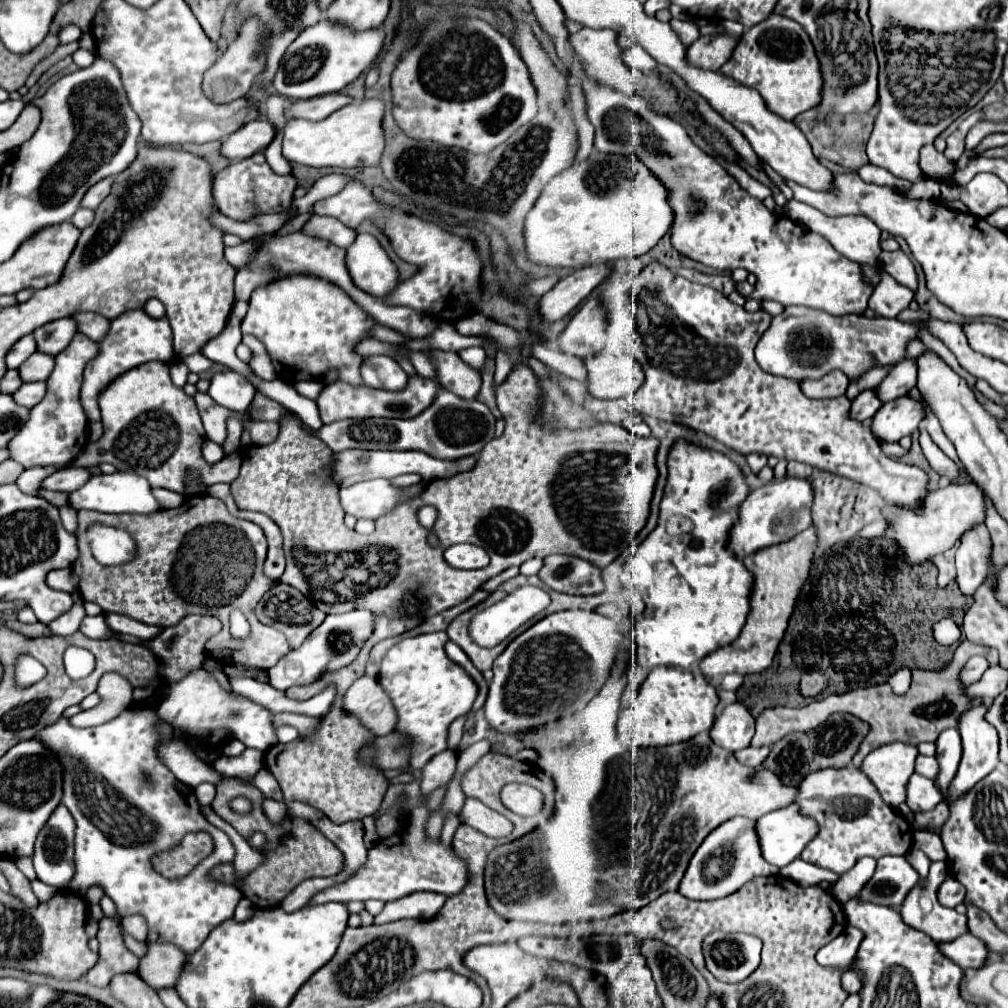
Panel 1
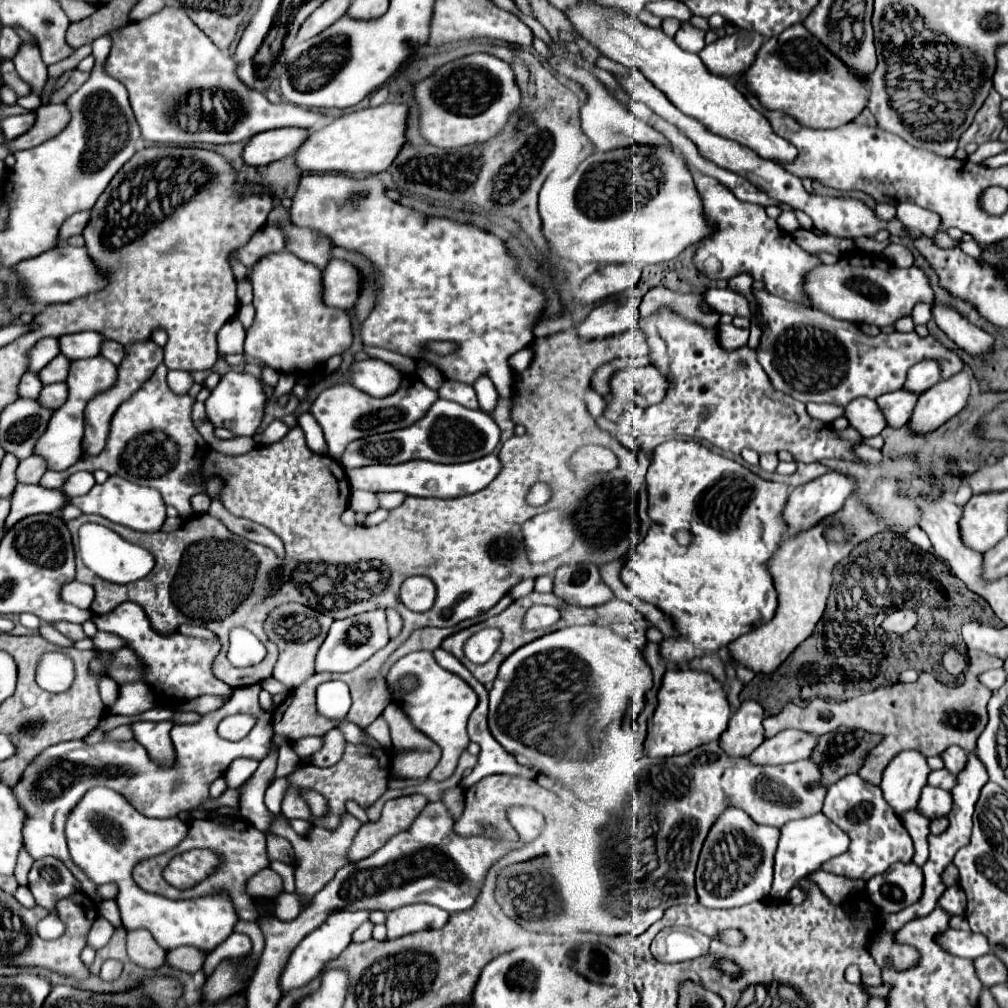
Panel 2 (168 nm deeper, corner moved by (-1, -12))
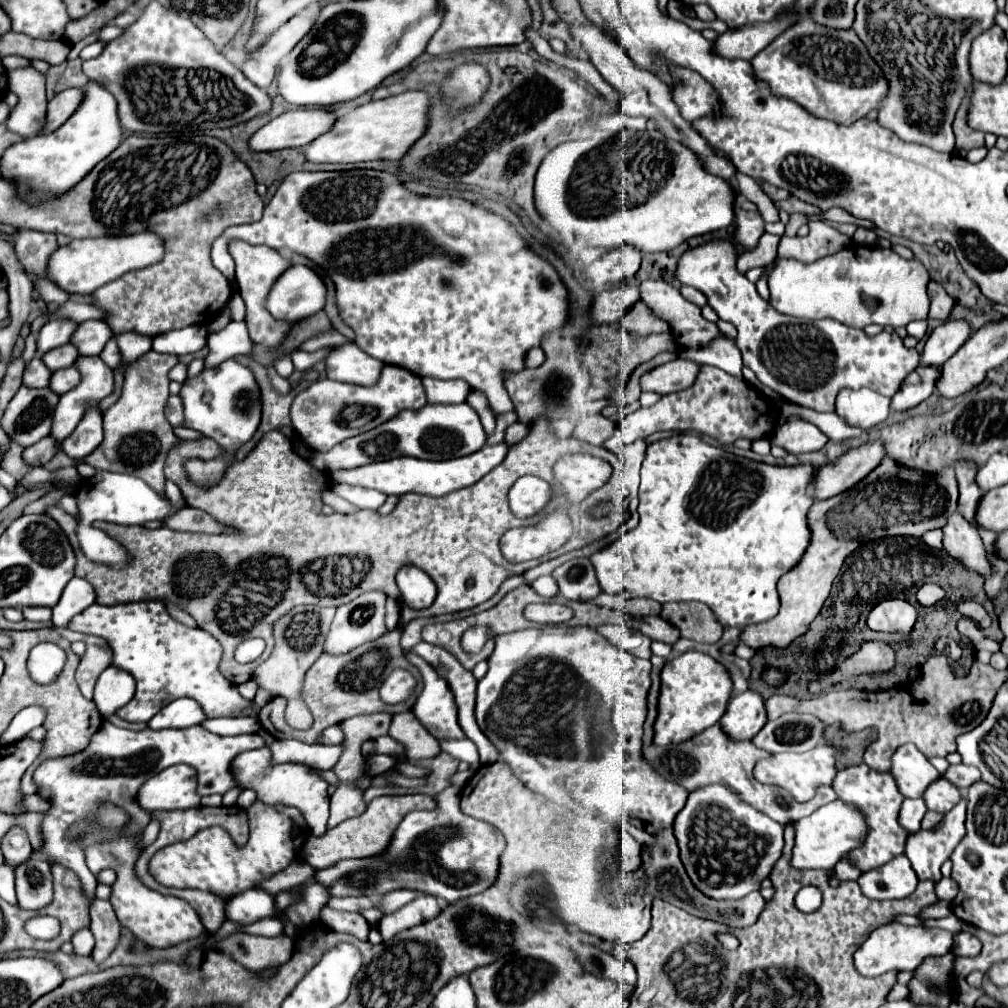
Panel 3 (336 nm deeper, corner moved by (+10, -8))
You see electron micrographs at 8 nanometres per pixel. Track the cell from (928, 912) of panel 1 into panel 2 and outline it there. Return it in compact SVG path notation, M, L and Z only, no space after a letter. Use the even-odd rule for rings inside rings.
M947 929L943 935L937 937L939 945L947 949L949 953L957 957L967 957L967 959L977 959L981 955L991 953L991 945L985 935L973 933L973 931L953 931Z

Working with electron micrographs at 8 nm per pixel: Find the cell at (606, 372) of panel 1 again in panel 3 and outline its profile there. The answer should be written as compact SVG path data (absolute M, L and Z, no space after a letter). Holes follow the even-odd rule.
M676 357L674 361L668 361L664 365L654 367L648 373L644 373L640 377L640 389L642 391L654 391L654 393L660 393L660 395L680 391L678 387L684 389L684 387L694 383L698 367L700 365L696 361Z

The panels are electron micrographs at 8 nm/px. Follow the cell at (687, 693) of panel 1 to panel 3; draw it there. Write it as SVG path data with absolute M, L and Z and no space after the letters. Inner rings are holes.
M688 651L680 657L668 659L660 673L660 697L658 697L658 717L654 721L654 745L664 747L672 743L684 743L684 739L692 739L700 731L716 725L726 711L732 681L724 665L720 665L710 655ZM688 705L688 717L684 711Z

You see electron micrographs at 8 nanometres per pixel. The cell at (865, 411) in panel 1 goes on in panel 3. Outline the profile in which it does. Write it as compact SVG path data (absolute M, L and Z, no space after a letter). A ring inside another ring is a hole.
M916 367L912 375L908 375L902 383L902 389L892 397L890 401L890 411L908 411L928 399L934 391L934 381L936 381L938 371L934 367Z

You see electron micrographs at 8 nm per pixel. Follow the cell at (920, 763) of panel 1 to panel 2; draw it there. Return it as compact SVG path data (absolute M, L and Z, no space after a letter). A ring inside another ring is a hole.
M939 769L939 771L931 771L929 775L929 785L935 785L935 787L941 787L941 789L947 789L951 791L957 783L957 777L953 773L949 773L947 769Z

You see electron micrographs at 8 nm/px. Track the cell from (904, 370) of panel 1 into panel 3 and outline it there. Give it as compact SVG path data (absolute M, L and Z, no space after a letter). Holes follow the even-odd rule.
M952 321L938 325L924 345L924 353L920 357L920 365L926 367L942 367L946 359L950 359L960 345L970 337L970 327L966 321Z

